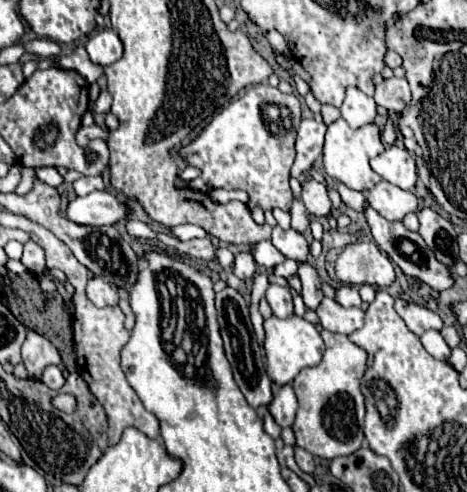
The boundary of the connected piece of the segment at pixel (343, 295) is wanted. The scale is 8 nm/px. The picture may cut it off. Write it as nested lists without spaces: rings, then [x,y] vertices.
[[[339,284],[337,290],[335,290],[335,302],[345,306],[345,308],[351,308],[351,306],[361,306],[361,298],[359,298],[359,292],[357,292],[357,286],[351,286],[351,284]]]

